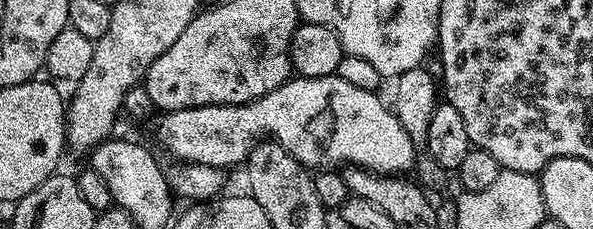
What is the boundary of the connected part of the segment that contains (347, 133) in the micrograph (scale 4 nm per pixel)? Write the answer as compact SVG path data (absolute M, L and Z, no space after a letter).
M336 74L322 78L293 76L254 102L238 106L211 104L162 113L161 119L156 119L157 138L162 148L173 154L169 156L181 162L240 167L258 142L269 139L278 142L306 168L360 166L374 174L401 176L414 169L418 147L381 96L372 90L354 88Z

